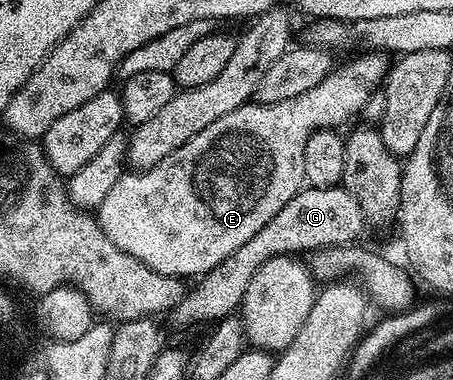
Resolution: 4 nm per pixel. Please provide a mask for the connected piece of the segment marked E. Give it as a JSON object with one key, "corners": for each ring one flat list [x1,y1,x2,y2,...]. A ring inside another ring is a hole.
{"corners":[[382,51,373,52,364,54,362,58,352,58,347,65,340,67,338,65,332,68,330,73,324,79,321,79,320,83,312,87,311,90,296,95,295,98,284,99,283,102,276,102,271,105,247,103,236,107,236,111,229,111,222,118,216,119,210,126,204,127,194,138,188,139,186,143,172,151,170,155,156,163,151,169,123,172,122,178,116,183,116,187,112,187,112,191,108,191,104,203,100,203,100,207,96,210,98,226,104,231,104,235,108,235,112,239,112,243,117,249,132,255,140,263,152,267,152,271,157,273,183,279,194,279,206,273,212,267,216,267,221,261,228,259,228,255,232,255,238,247,248,243,248,239,252,239,252,235,256,235,256,231,260,231,260,227,264,227,264,223,268,223,268,219,272,219,272,215,276,215,276,211,280,211,280,207,284,207,284,203,288,203,288,199,295,197,298,190,303,188,305,175,304,149,309,137,319,129,333,130,335,127,340,127,338,125,344,124,353,113,354,116,361,114,362,108,368,102,369,97,380,89,380,86,386,80,388,70,387,54]]}

